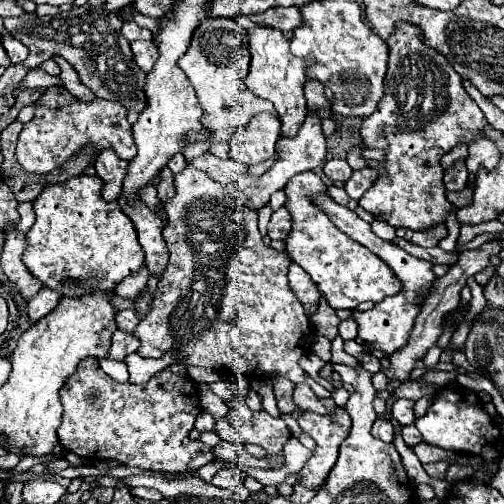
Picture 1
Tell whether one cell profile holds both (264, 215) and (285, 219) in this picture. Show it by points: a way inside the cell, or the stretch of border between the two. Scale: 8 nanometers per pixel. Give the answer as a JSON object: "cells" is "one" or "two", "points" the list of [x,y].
{"cells":"two","points":[[267,236],[267,226],[269,226],[269,220],[271,220],[273,212]]}

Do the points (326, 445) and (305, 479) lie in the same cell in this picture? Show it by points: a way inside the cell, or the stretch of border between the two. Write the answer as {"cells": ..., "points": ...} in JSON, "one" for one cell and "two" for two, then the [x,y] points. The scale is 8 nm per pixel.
{"cells":"one","points":[[311,478]]}

